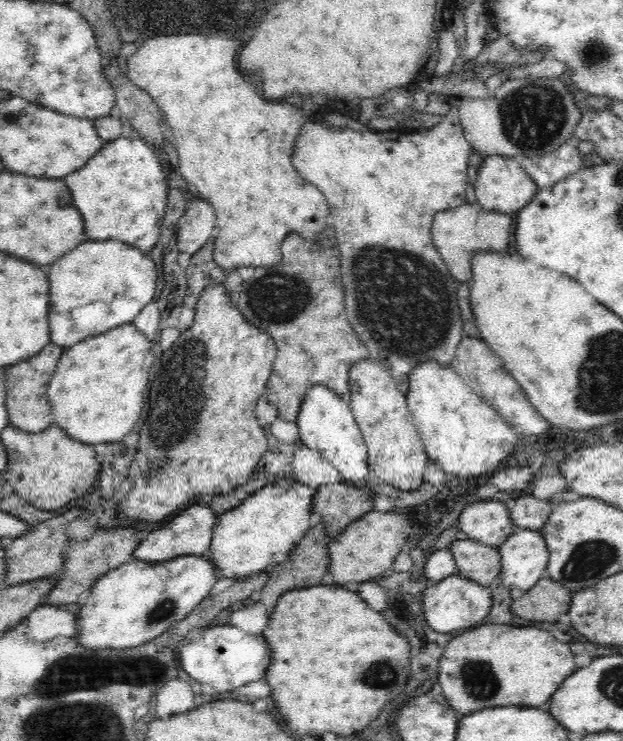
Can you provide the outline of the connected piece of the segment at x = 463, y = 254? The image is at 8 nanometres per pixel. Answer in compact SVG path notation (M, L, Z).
M477 202L464 203L459 207L438 211L431 228L431 237L442 260L450 268L452 276L460 282L472 278L471 256L476 251L506 252L512 228L512 215L488 212Z

